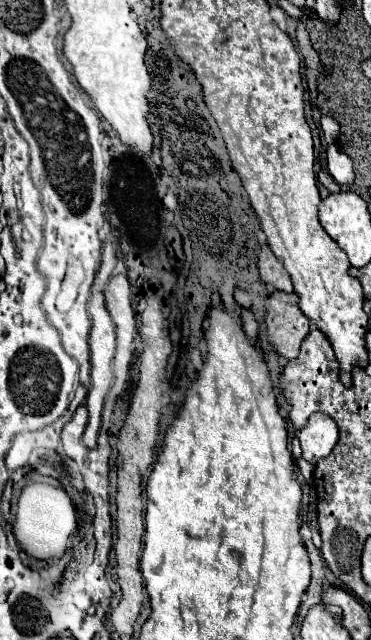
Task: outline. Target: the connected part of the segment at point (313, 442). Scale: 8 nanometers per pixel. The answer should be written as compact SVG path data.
M312 415L308 425L298 433L302 445L302 459L308 463L318 463L324 455L330 455L338 441L338 427L328 415Z

